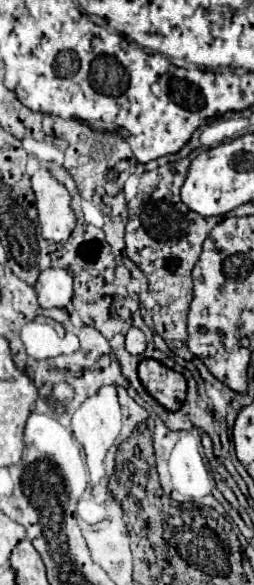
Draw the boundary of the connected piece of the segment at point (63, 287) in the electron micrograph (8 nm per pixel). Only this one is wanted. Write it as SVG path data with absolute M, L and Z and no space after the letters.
M48 267L40 273L36 285L40 307L66 307L72 299L72 275L66 269Z

